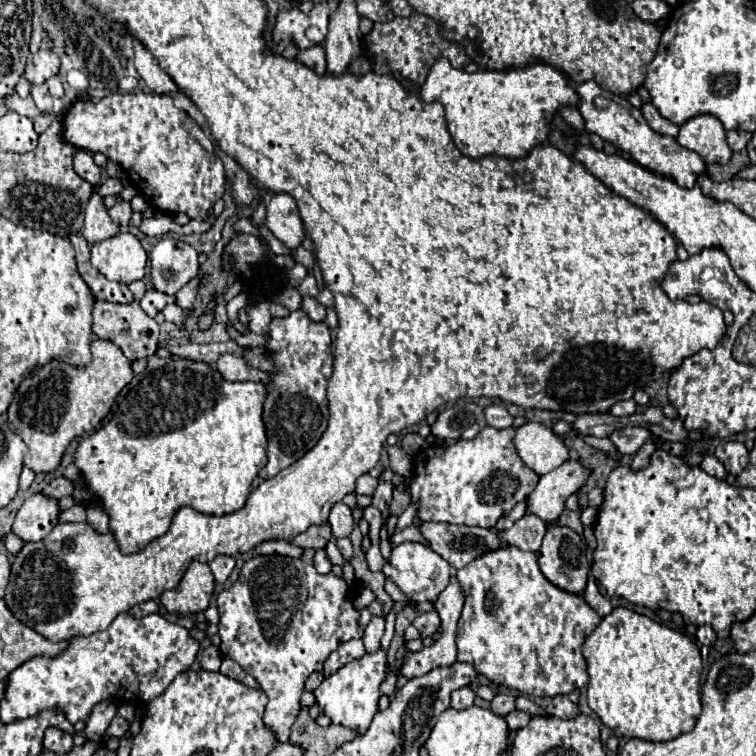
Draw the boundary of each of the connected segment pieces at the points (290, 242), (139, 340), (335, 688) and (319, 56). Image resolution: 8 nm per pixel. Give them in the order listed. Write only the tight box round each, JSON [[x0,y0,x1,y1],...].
[[266,194,304,248],[92,300,158,360],[314,648,386,734],[296,46,326,76]]

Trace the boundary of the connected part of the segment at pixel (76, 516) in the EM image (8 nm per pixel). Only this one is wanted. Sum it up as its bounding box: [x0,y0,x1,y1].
[60,504,86,522]

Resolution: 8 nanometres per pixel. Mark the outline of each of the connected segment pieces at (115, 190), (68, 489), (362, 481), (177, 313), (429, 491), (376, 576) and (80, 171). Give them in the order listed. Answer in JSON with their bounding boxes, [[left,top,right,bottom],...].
[[96,178,122,196],[44,476,74,500],[356,474,378,496],[162,304,186,324],[380,426,538,528],[350,526,392,616],[74,150,102,186]]

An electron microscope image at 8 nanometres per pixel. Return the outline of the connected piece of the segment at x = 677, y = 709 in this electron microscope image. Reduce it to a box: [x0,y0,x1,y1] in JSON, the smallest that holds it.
[582,608,703,742]

